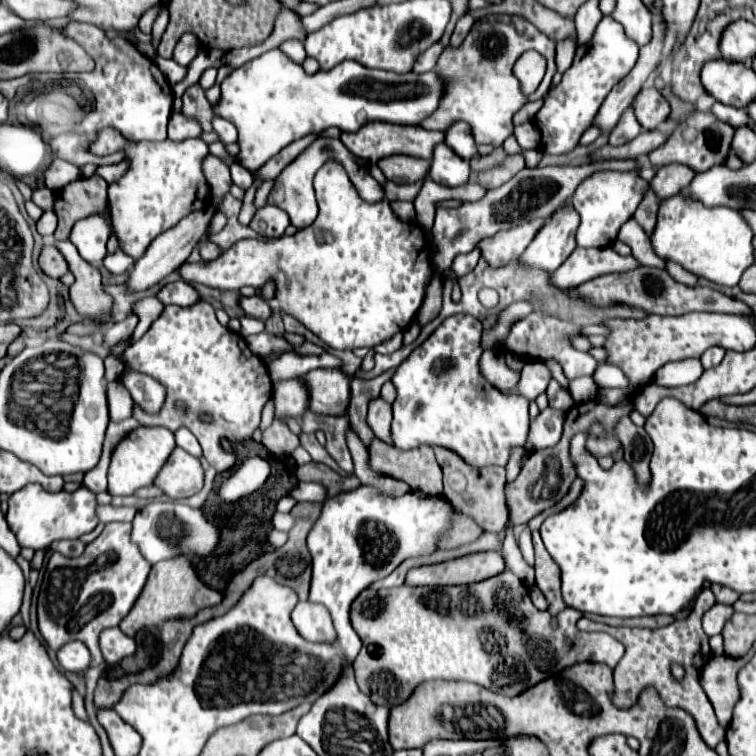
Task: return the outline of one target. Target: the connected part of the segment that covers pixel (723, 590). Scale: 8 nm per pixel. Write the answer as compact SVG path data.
M714 584L714 596L716 596L716 602L722 602L722 604L734 604L738 600L738 594L732 588L718 586L718 584Z

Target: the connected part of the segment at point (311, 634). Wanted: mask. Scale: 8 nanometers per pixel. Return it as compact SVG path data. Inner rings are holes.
M308 600L298 602L292 612L292 622L304 640L312 640L312 642L336 640L336 630L332 626L330 612L322 604L308 602Z

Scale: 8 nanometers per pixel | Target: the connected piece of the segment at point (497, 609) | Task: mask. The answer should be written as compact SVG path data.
M508 568L502 574L472 582L466 586L398 586L388 590L374 590L368 586L352 602L350 622L362 638L362 650L354 660L356 682L360 690L378 704L388 708L404 702L416 684L424 680L468 680L484 688L490 688L504 696L522 694L534 682L558 674L564 666L596 660L608 666L616 666L624 656L624 644L606 632L582 632L576 622L582 614L574 608L566 608L558 616L538 610L524 586Z

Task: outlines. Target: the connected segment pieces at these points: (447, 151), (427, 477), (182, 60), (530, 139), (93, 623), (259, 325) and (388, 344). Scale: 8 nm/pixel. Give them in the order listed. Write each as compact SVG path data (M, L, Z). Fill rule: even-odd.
M438 144L430 158L428 176L444 186L464 186L468 182L470 166L452 148Z
M374 438L368 446L368 454L368 466L374 472L402 480L410 484L414 492L442 494L442 470L430 446L418 446L400 452L380 438Z
M185 33L176 48L174 48L174 54L172 54L172 60L180 66L188 66L190 60L194 60L200 52L200 41L192 33Z
M532 122L514 128L514 136L522 150L538 150L540 148L540 134Z
M110 522L80 556L68 558L60 552L50 556L38 596L38 626L44 642L52 650L58 650L72 640L80 640L88 646L94 666L104 662L98 648L98 636L104 628L118 626L128 614L140 596L150 570L150 564L130 540L130 528L128 522Z
M242 316L240 324L242 324L242 336L264 332L264 322L262 320L256 320L256 318L250 318L250 316Z
M398 332L398 334L394 334L392 338L384 340L384 342L378 344L374 350L380 352L380 354L392 354L392 352L396 352L400 346L402 346L402 332Z

